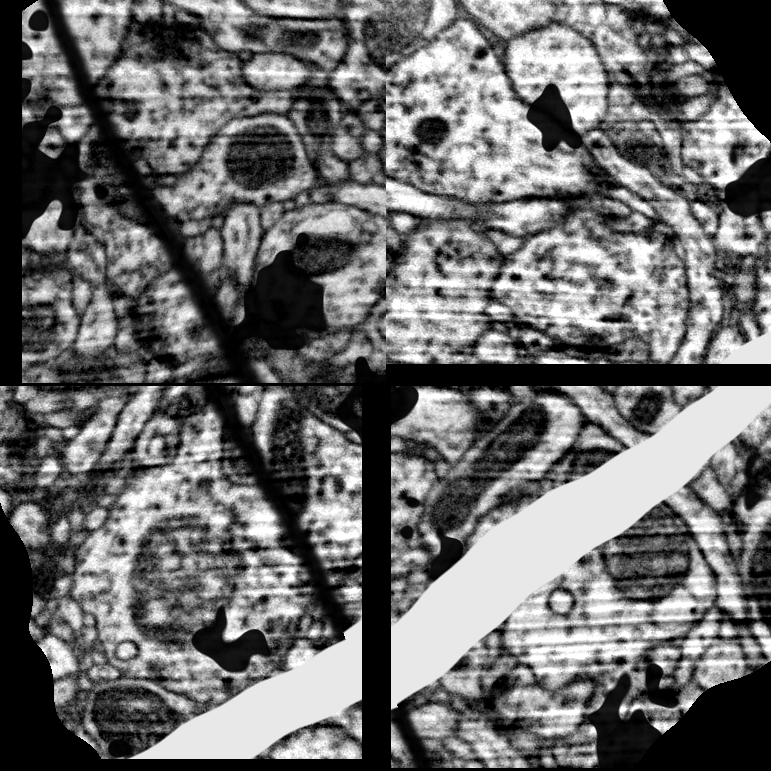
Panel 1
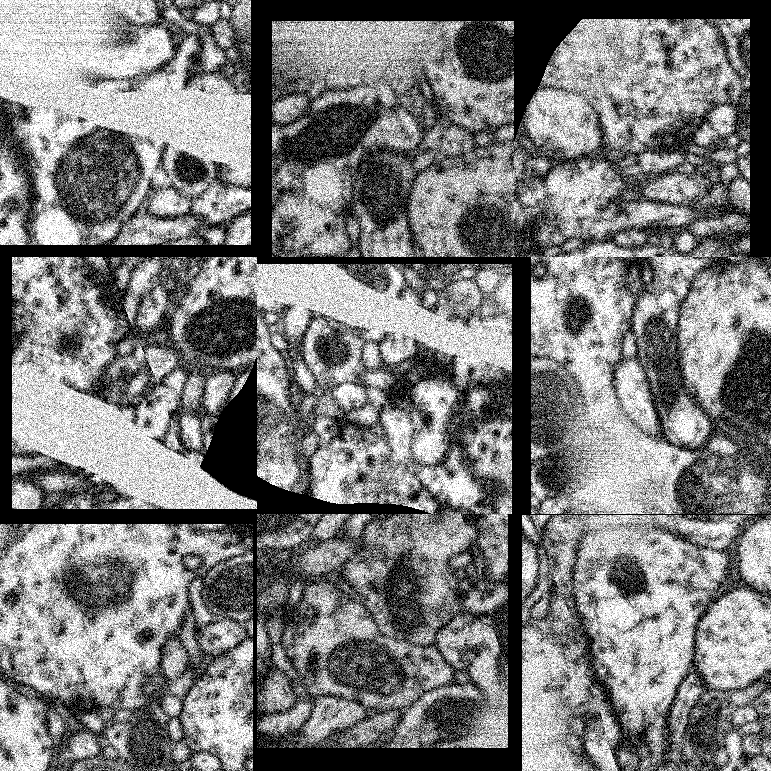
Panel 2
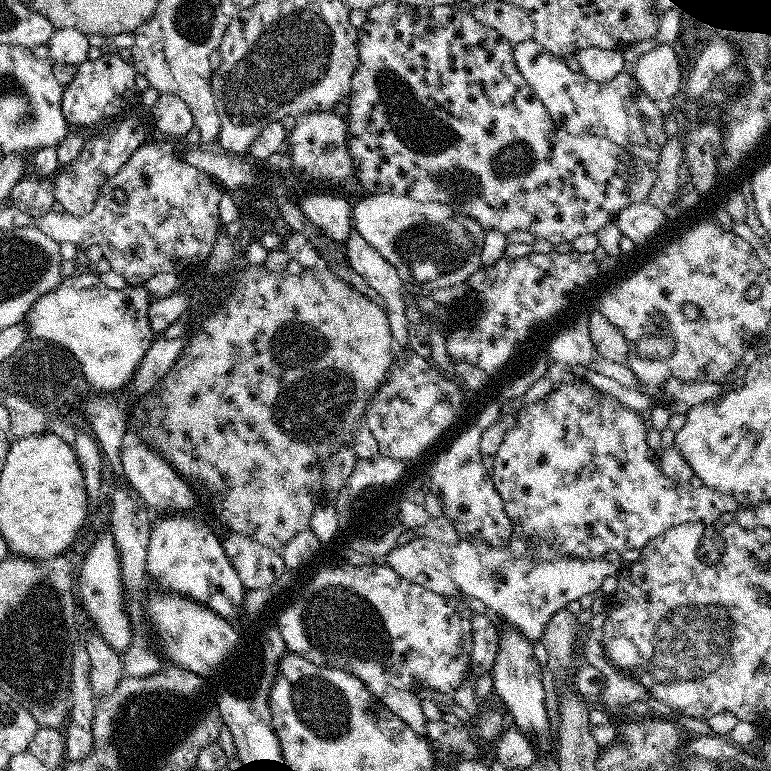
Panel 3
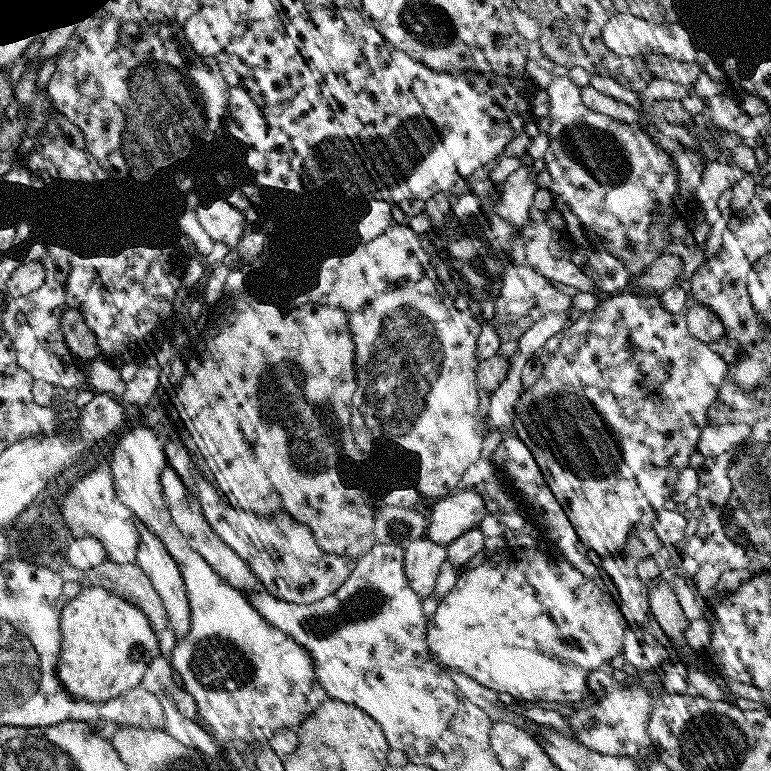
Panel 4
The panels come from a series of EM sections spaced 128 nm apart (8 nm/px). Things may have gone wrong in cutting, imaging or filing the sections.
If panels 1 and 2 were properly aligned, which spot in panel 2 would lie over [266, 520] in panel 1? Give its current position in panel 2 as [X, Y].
[184, 633]

